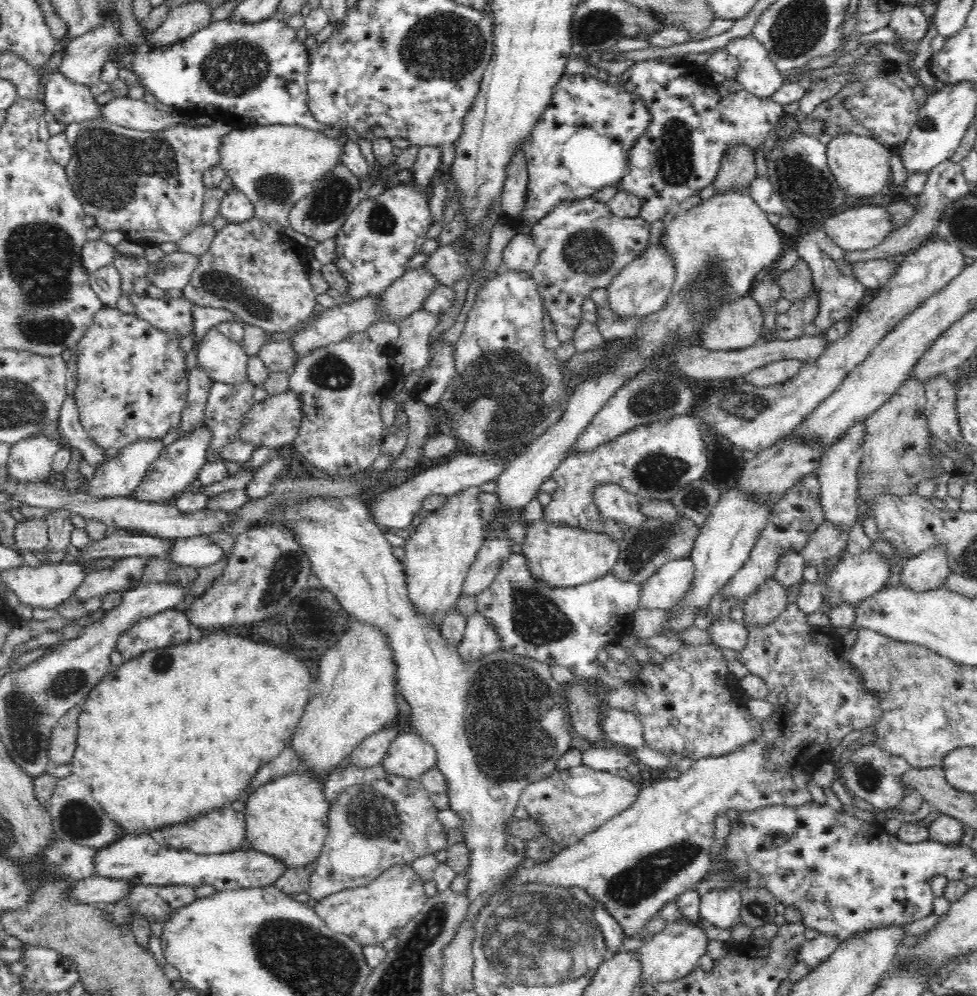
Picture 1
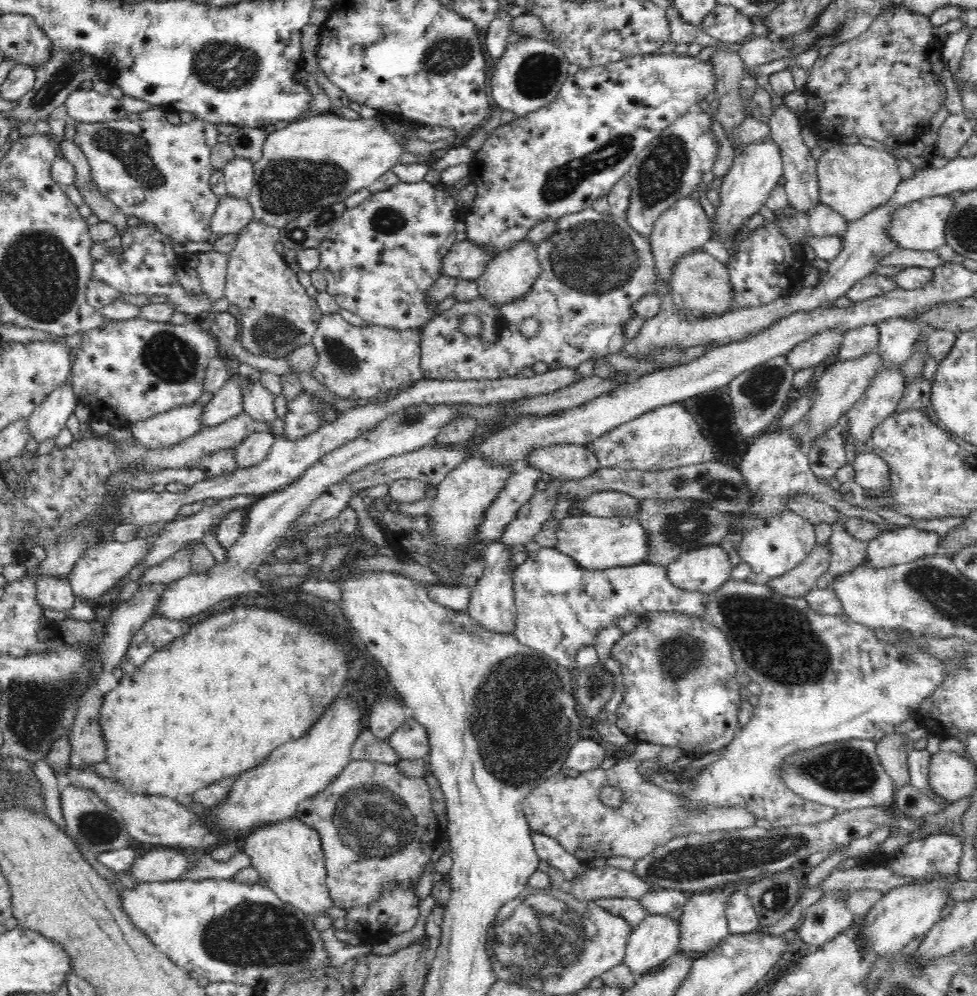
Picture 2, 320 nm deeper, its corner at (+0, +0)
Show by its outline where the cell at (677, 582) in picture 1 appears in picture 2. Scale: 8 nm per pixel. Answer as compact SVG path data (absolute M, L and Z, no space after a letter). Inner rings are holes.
M709 545L683 553L667 567L667 577L676 588L708 594L728 582L732 569L720 546Z

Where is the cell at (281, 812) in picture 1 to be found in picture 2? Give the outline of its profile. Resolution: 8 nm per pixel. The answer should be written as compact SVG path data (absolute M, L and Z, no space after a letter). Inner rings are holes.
M295 816L287 819L264 823L256 826L252 832L243 836L244 847L242 852L246 853L251 860L251 866L260 873L259 878L268 888L270 888L279 898L302 910L309 917L321 916L325 911L333 906L326 884L327 870L325 865L324 851L320 833L310 825Z

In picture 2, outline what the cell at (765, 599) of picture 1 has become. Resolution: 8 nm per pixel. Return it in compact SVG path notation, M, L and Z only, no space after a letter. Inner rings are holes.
M828 543L817 544L802 563L786 574L771 578L766 582L766 586L780 596L805 597L820 584L820 578L825 576L828 566L830 566Z

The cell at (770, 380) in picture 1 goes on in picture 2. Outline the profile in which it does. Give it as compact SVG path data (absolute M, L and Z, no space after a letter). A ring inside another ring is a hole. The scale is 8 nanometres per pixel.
M824 330L812 336L785 354L787 363L795 372L817 366L829 354L837 350L844 333L846 332L841 332L841 330Z

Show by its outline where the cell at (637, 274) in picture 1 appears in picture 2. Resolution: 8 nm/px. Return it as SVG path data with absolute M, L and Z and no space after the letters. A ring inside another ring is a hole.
M692 195L680 198L672 208L668 209L654 222L652 232L649 234L649 245L653 254L653 274L657 280L654 293L661 299L671 292L672 274L674 274L676 262L688 254L703 249L704 244L710 239L710 220L700 202Z

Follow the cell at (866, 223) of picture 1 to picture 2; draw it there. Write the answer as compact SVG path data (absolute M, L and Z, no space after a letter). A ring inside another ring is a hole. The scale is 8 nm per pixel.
M936 195L921 198L920 201L902 203L892 212L892 218L885 226L885 234L897 248L920 252L935 251L939 246L946 245L945 223L952 212L952 205L953 197L948 195Z

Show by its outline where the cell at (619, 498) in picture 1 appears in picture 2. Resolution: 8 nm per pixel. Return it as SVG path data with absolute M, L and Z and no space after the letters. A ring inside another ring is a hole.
M563 445L535 451L527 466L538 467L554 480L569 482L589 478L600 470L596 455L589 445Z

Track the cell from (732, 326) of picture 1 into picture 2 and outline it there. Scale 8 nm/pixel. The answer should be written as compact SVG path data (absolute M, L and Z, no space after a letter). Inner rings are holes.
M704 249L688 254L676 262L670 293L673 298L673 305L679 312L687 312L689 316L697 316L697 318L719 317L736 308L730 271L726 265Z

